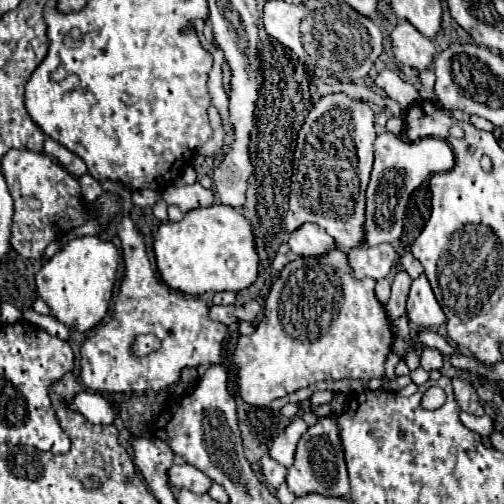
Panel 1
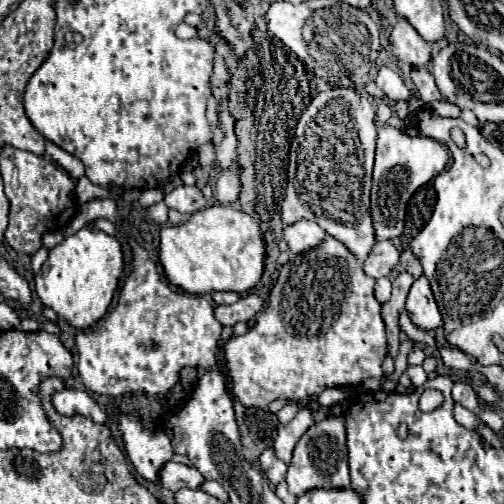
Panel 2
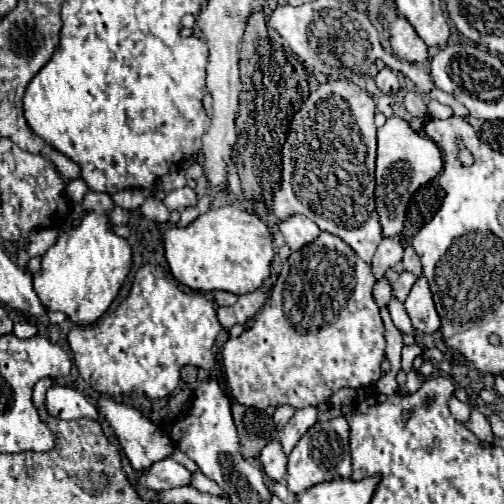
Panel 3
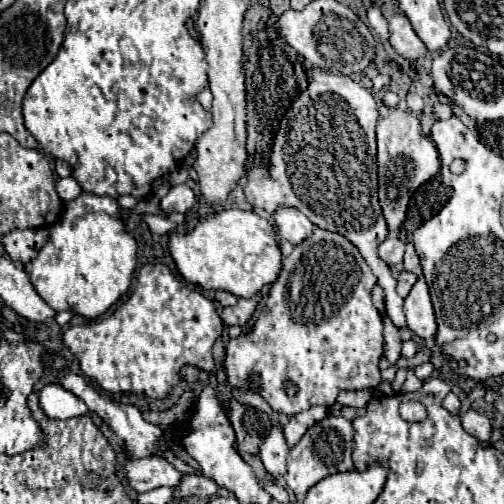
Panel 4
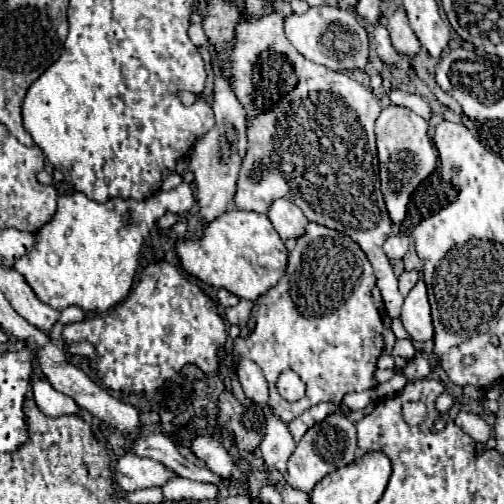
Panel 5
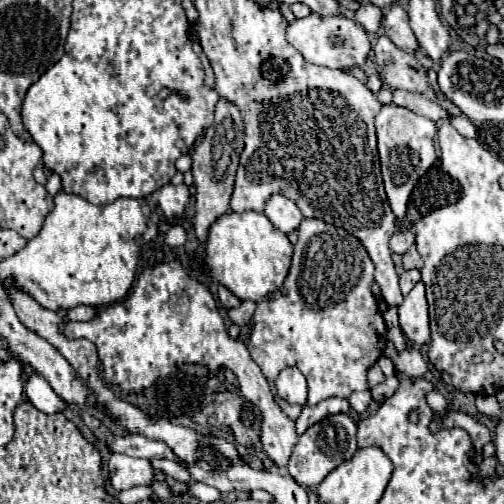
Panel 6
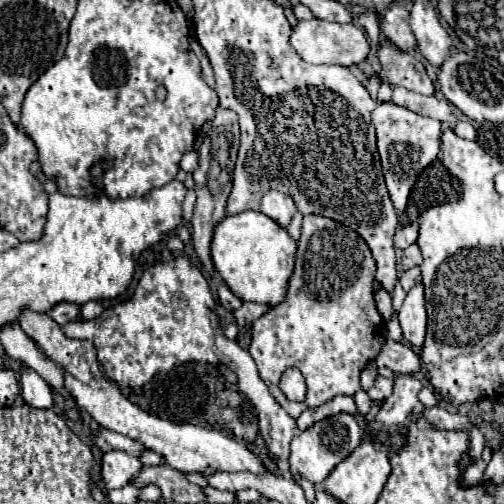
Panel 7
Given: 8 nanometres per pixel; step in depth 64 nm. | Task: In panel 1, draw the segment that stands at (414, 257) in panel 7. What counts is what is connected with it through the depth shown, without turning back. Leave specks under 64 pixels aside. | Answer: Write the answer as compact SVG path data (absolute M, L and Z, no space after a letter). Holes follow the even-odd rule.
M406 252L406 254L400 258L400 264L402 264L402 268L410 274L410 278L418 278L418 276L424 272L422 264L420 264L410 252Z

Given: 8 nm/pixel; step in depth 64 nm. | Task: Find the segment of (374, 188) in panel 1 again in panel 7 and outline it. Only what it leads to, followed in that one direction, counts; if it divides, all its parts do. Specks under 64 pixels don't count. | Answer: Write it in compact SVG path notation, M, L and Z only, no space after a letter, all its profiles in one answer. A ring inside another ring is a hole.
M384 102L378 104L378 108L372 112L372 124L376 128L378 136L378 152L382 160L382 170L384 170L384 180L386 188L390 194L390 200L396 208L398 214L404 212L408 194L418 180L418 174L436 160L440 152L440 134L442 134L442 124L432 118L424 118L408 108L402 108L394 102Z

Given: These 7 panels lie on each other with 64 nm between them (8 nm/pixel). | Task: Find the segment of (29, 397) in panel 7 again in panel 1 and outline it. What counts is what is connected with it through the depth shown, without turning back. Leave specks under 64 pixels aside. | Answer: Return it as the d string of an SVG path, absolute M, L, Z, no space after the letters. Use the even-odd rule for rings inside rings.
M80 392L74 396L72 410L84 414L92 424L112 424L116 418L114 400L106 398L100 392Z

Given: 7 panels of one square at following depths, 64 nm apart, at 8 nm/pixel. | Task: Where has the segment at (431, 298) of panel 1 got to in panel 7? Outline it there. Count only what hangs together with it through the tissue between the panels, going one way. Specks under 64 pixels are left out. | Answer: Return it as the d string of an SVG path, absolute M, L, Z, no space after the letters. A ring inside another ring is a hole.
M416 284L404 298L404 304L398 312L398 320L404 332L404 340L412 344L416 352L420 352L426 336L426 306L424 306L424 288Z

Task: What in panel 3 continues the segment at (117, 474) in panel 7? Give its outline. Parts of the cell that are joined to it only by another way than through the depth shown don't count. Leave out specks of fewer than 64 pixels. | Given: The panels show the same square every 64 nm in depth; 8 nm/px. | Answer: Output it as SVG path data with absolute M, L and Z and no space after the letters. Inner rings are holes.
M164 458L148 472L140 472L140 482L150 490L172 490L180 486L188 486L192 482L192 472L188 472L182 464L172 458Z

